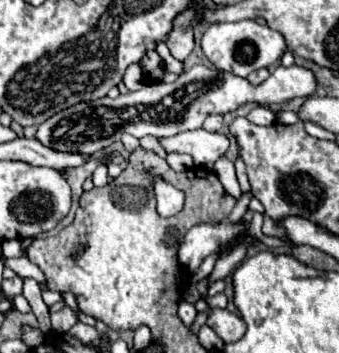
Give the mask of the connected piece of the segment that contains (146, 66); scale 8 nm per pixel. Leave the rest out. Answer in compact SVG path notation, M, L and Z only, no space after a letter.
M146 50L146 54L142 56L142 60L138 64L140 64L140 70L142 70L146 82L160 82L166 72L164 60L160 58L160 54L156 50Z

